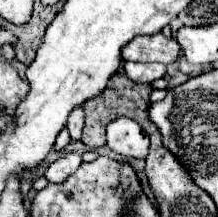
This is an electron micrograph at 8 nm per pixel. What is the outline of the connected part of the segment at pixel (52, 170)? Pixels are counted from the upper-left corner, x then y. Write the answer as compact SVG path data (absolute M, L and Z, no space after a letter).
M65 152L57 162L53 162L47 172L45 172L45 178L53 184L61 184L65 182L77 168L81 166L81 156L75 154L75 152Z

